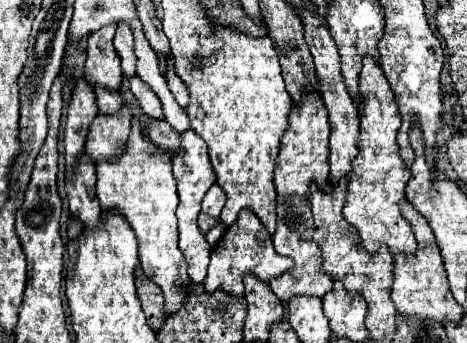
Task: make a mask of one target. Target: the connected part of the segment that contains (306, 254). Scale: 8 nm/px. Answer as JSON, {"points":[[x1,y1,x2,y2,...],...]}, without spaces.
{"points":[[277,196,275,200,277,204,277,230,273,234,273,246,279,254,293,258,295,266,291,270,287,270,285,274,281,274,279,278,273,278,269,282,273,294,287,302,291,296,325,296,331,286,333,286,333,278,321,268,323,266,323,258,321,258,321,248,317,246,317,242,313,240,313,216,311,216,311,206,307,198,281,198]]}

